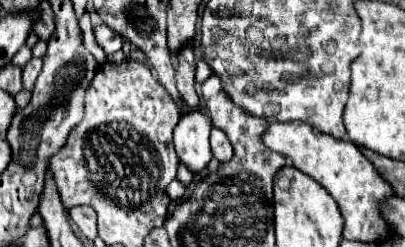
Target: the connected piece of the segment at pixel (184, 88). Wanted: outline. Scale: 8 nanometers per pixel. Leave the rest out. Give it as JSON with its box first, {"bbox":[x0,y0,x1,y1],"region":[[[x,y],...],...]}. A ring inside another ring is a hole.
{"bbox":[176,45,198,109],"region":[[[186,45],[182,51],[178,51],[178,65],[176,65],[176,87],[182,95],[182,99],[192,107],[198,109],[198,95],[194,89],[194,69],[196,69],[196,57],[192,53],[192,47]]]}

